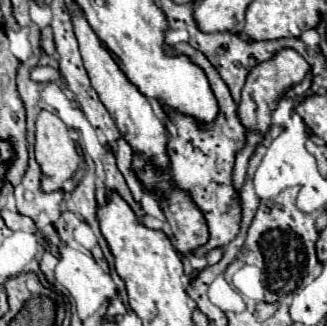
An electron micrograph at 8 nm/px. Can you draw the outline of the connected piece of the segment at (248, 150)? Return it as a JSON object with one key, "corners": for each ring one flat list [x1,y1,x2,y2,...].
{"corners":[[280,49,276,51,268,61,258,63,256,67,250,69,248,77,246,77,246,85,242,89,242,101,238,105,238,115,242,119,242,125,246,127,246,147,236,155,236,165,234,165,234,185,240,189,244,179,246,179,246,167,248,167,248,159,252,155,252,151,256,149,256,145,262,141,264,133,270,127,270,115,276,109,276,103,270,103,270,99,274,99,274,95,278,95,278,91,286,91,286,87,292,87,294,83,298,83,298,79,304,79,304,75,308,73,310,65,306,63,306,59,294,51,294,49]]}

